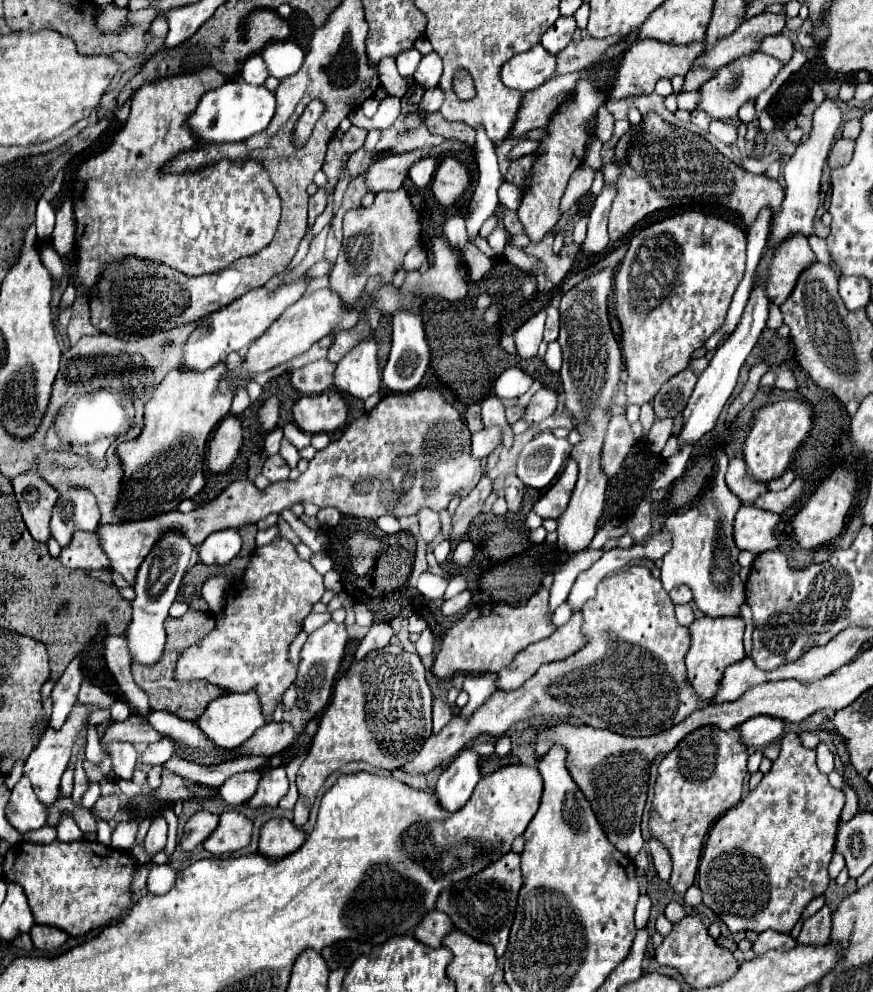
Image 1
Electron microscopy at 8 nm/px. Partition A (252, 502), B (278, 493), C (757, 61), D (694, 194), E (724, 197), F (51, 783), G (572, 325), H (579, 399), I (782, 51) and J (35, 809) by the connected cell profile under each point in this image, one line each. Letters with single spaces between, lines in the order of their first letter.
A B
C
D E
F
G H
I
J

